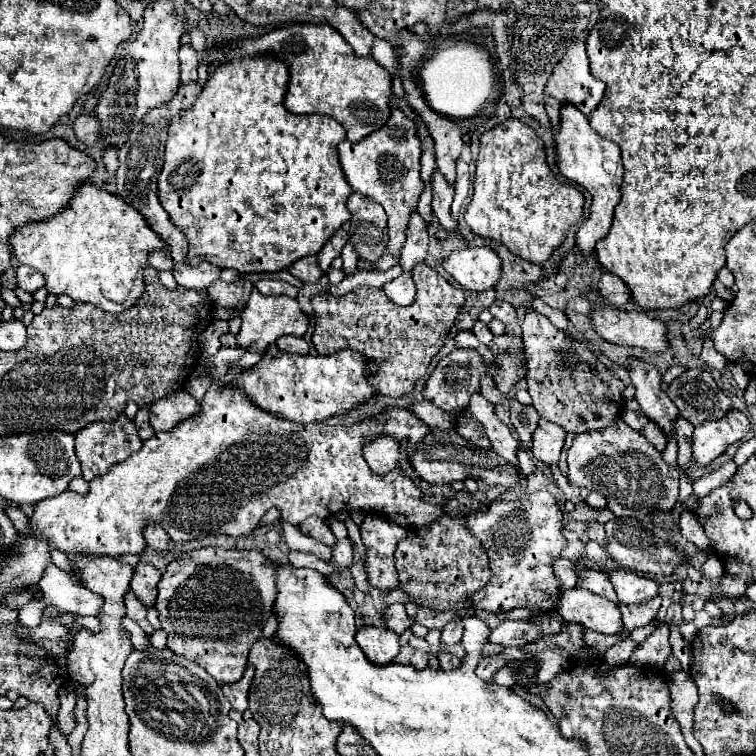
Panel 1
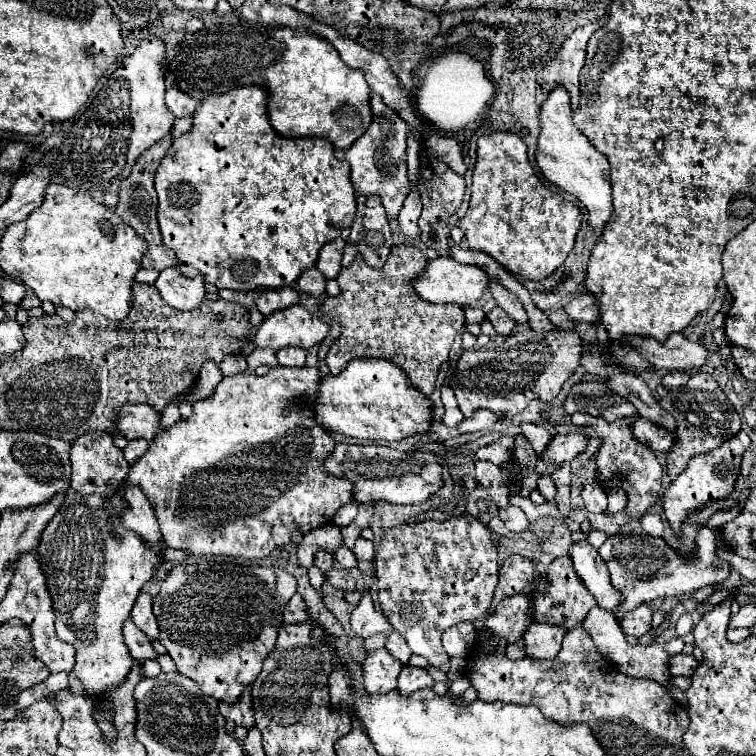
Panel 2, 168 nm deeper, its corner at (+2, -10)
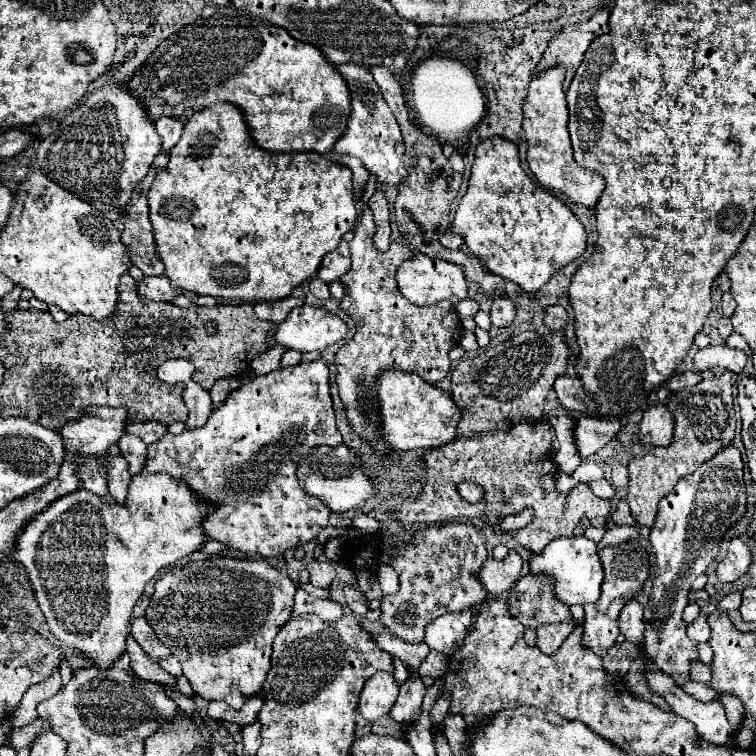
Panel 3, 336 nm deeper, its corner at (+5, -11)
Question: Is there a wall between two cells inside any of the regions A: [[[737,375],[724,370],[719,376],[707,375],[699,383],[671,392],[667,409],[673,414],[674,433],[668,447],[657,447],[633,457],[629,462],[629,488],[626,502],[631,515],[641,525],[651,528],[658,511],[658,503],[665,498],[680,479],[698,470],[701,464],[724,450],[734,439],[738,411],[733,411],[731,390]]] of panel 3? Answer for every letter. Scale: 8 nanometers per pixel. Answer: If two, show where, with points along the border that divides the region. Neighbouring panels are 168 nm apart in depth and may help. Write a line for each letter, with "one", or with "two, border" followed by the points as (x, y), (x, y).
A: one

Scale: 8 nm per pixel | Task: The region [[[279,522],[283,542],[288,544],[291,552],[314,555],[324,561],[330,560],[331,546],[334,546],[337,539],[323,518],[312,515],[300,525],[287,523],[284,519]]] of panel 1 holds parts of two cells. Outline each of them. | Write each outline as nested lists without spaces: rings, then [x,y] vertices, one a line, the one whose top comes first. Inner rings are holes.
[[[312,515],[306,520],[303,520],[299,525],[299,529],[303,534],[314,537],[314,539],[319,539],[319,542],[326,544],[326,546],[334,546],[337,539],[334,536],[328,525],[327,521],[324,521],[323,518]]]
[[[280,519],[279,522],[282,527],[281,537],[283,542],[288,544],[291,552],[296,552],[299,555],[314,555],[324,561],[330,560],[331,546],[326,546],[326,544],[319,542],[319,539],[303,534],[299,529],[299,525],[287,523],[284,519]]]

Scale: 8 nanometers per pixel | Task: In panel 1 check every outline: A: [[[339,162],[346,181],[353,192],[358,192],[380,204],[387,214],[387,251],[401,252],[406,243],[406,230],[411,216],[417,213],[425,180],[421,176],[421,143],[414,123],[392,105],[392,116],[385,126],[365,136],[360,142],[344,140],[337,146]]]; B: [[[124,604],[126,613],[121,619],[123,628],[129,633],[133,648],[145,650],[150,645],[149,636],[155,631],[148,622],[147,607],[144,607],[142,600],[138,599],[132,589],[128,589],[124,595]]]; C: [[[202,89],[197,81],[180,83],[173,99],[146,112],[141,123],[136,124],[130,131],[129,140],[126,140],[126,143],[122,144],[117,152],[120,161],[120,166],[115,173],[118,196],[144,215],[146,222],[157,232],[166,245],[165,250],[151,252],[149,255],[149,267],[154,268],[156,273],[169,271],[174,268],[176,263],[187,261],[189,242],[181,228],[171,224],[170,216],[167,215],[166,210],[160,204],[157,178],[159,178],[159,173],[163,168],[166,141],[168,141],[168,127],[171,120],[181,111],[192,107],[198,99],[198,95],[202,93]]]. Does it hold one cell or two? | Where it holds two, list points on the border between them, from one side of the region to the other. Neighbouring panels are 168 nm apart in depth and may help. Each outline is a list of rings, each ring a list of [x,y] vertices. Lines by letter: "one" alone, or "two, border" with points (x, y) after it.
A: one
B: two, border (125, 615), (137, 625), (148, 636)
C: one

